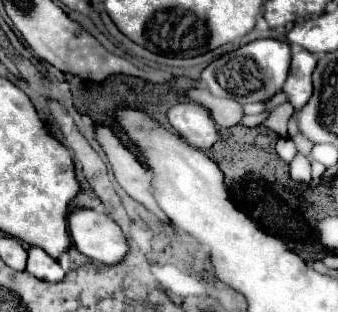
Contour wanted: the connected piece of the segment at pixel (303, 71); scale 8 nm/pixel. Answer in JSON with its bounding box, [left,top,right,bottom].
[282,49,316,111]

